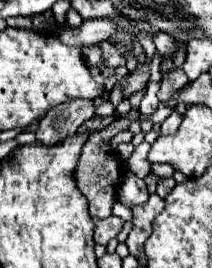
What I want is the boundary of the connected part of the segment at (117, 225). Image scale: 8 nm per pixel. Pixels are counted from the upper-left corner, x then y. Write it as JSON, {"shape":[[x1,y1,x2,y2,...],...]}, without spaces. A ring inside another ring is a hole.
{"shape":[[111,215,107,219,93,219,93,223,95,223,95,235,93,237,95,237,95,243,99,243,99,245,107,245,123,229,123,221,115,215]]}

